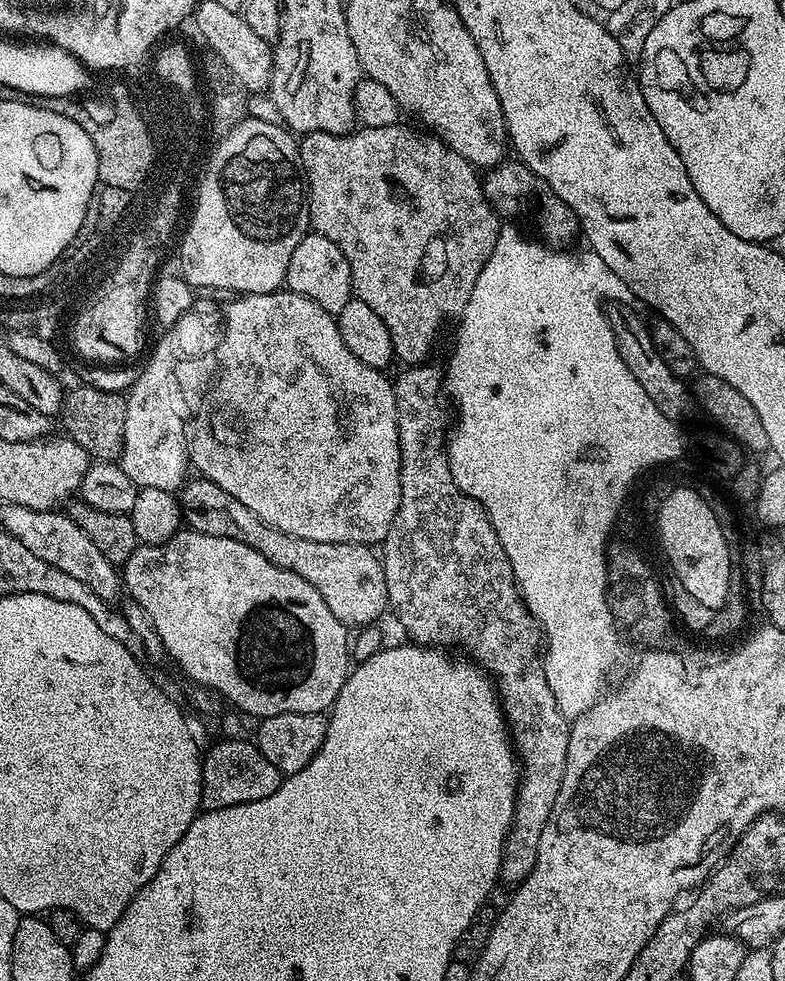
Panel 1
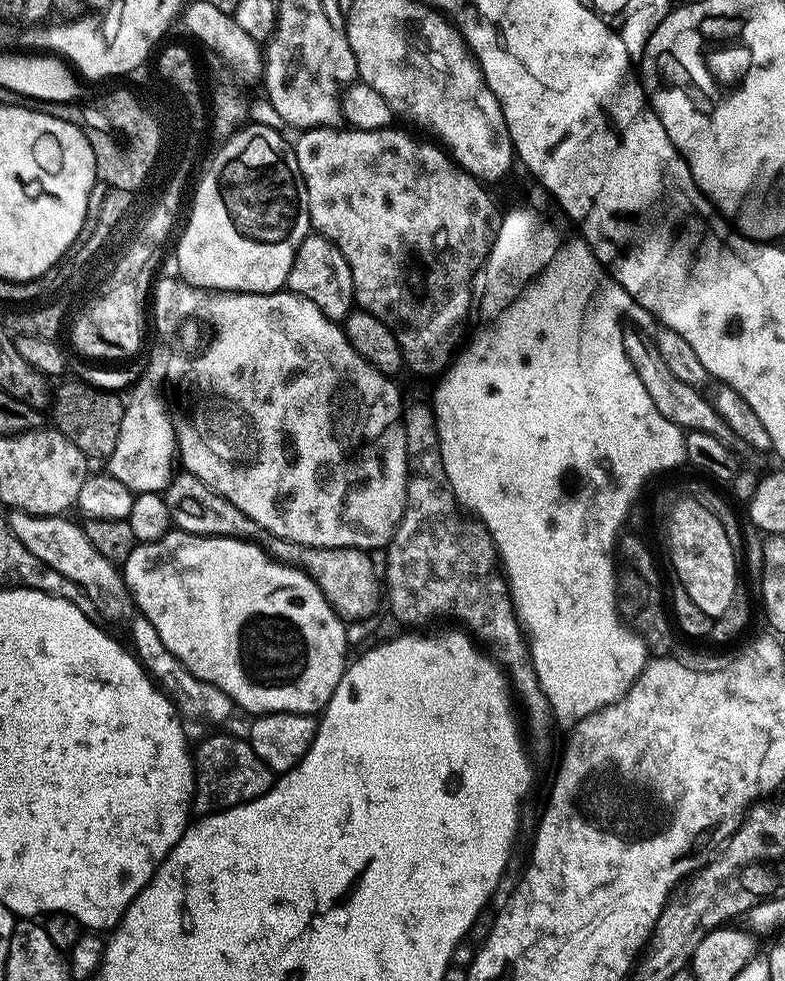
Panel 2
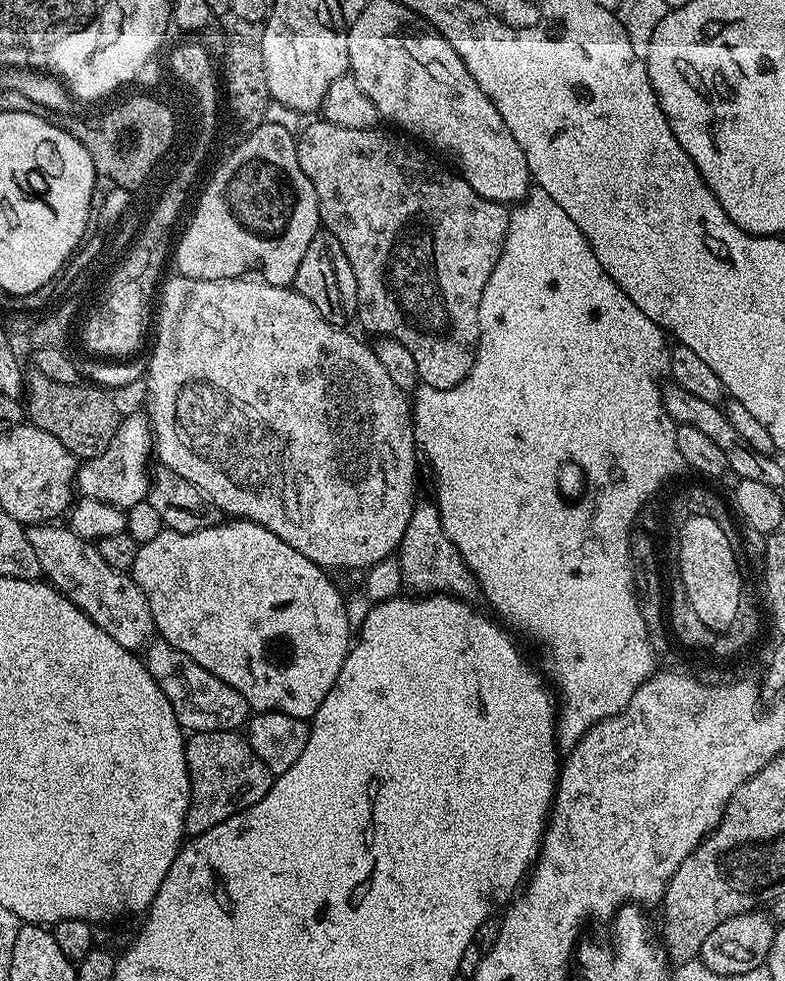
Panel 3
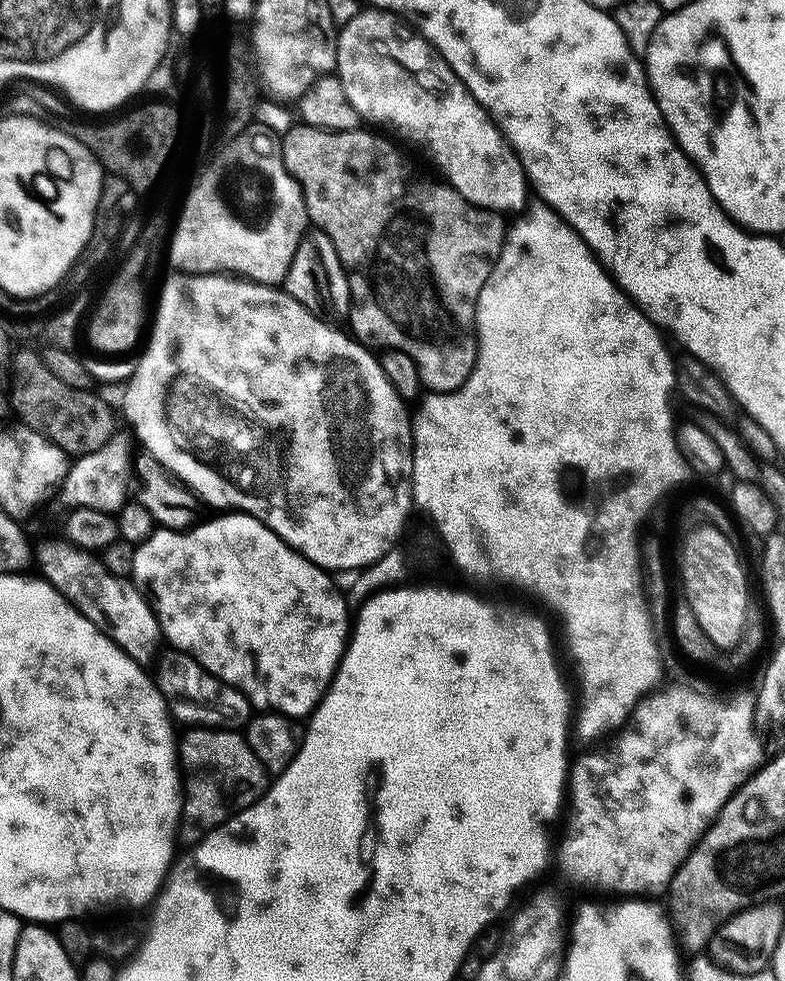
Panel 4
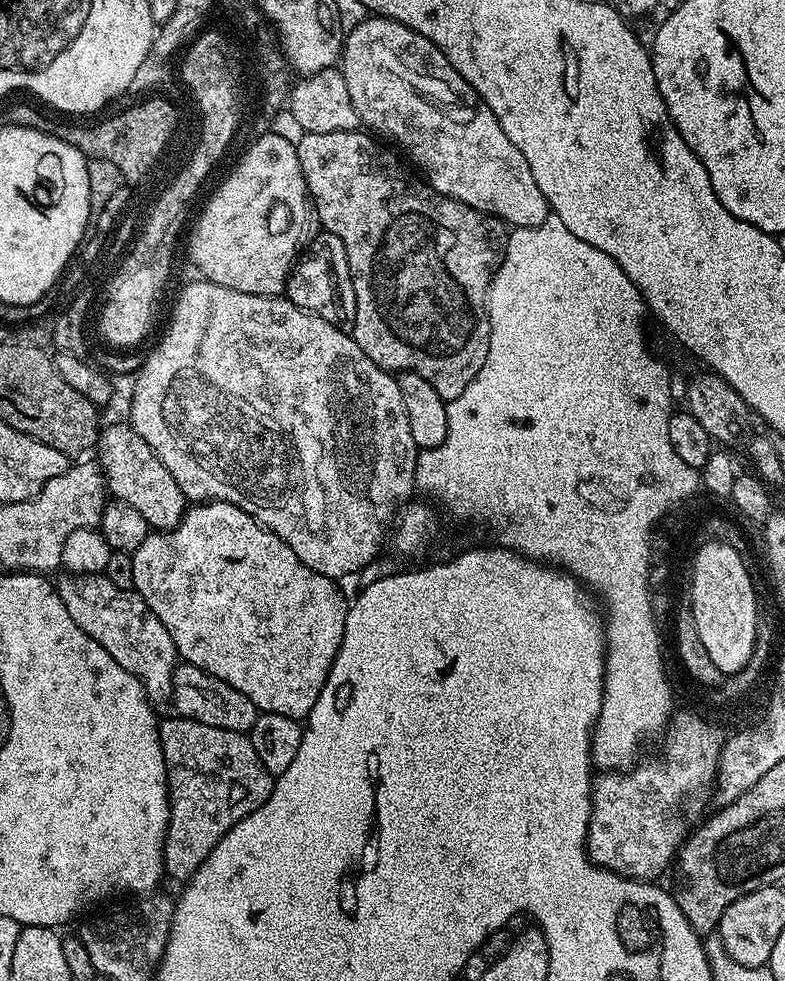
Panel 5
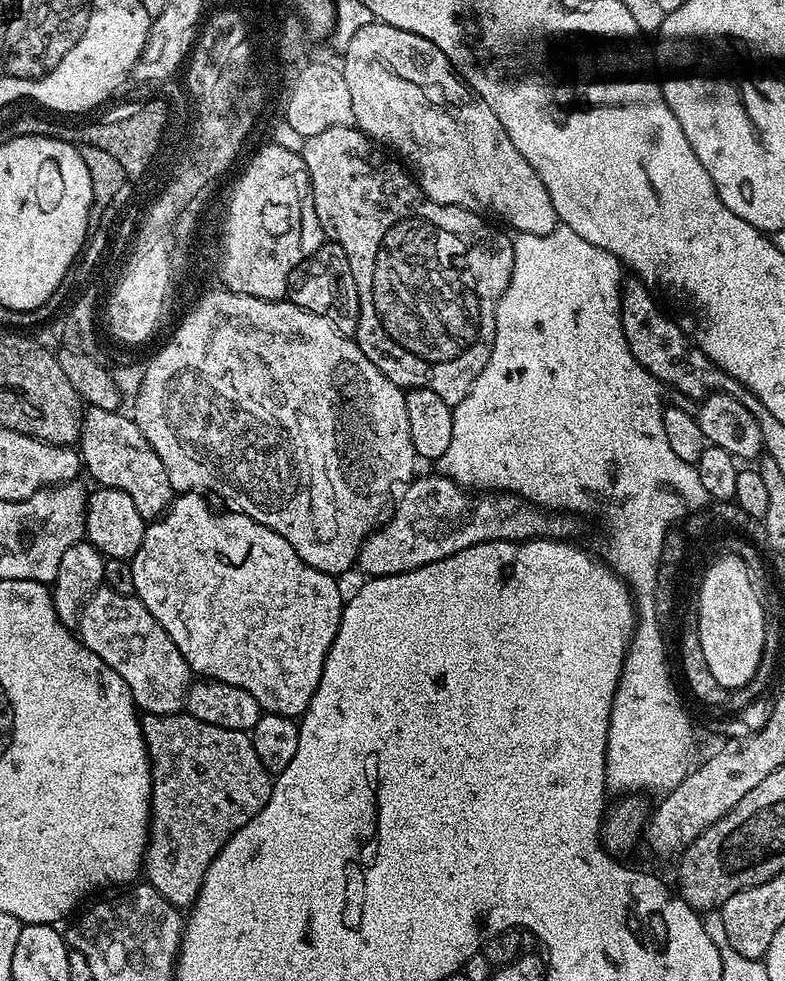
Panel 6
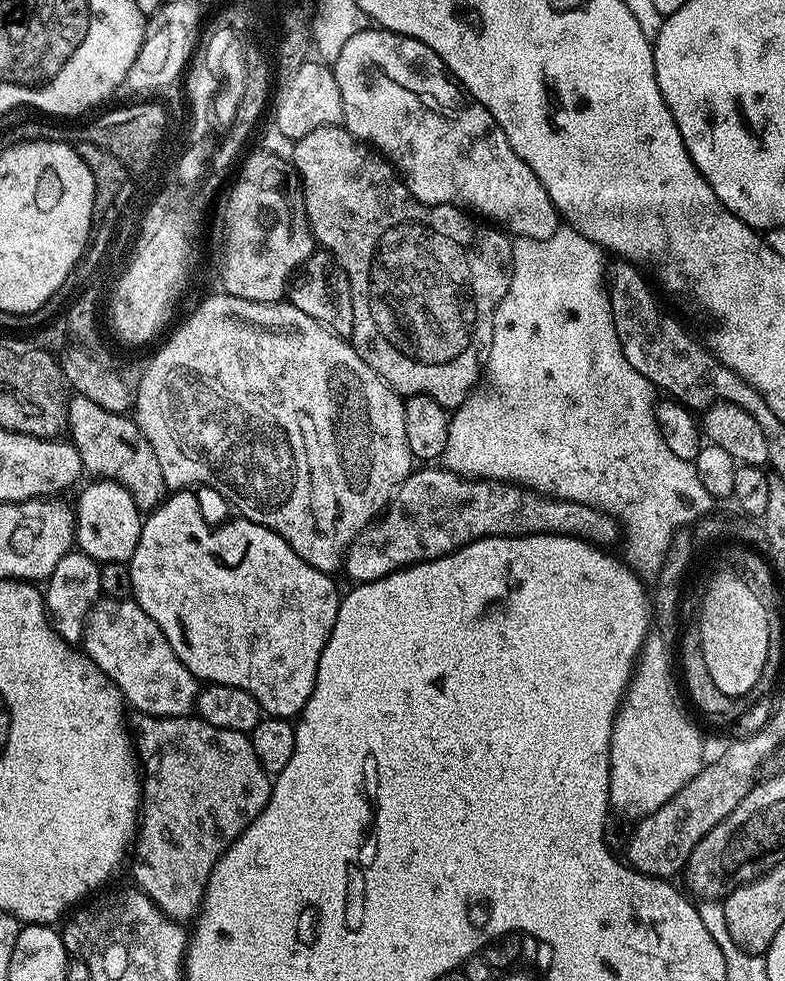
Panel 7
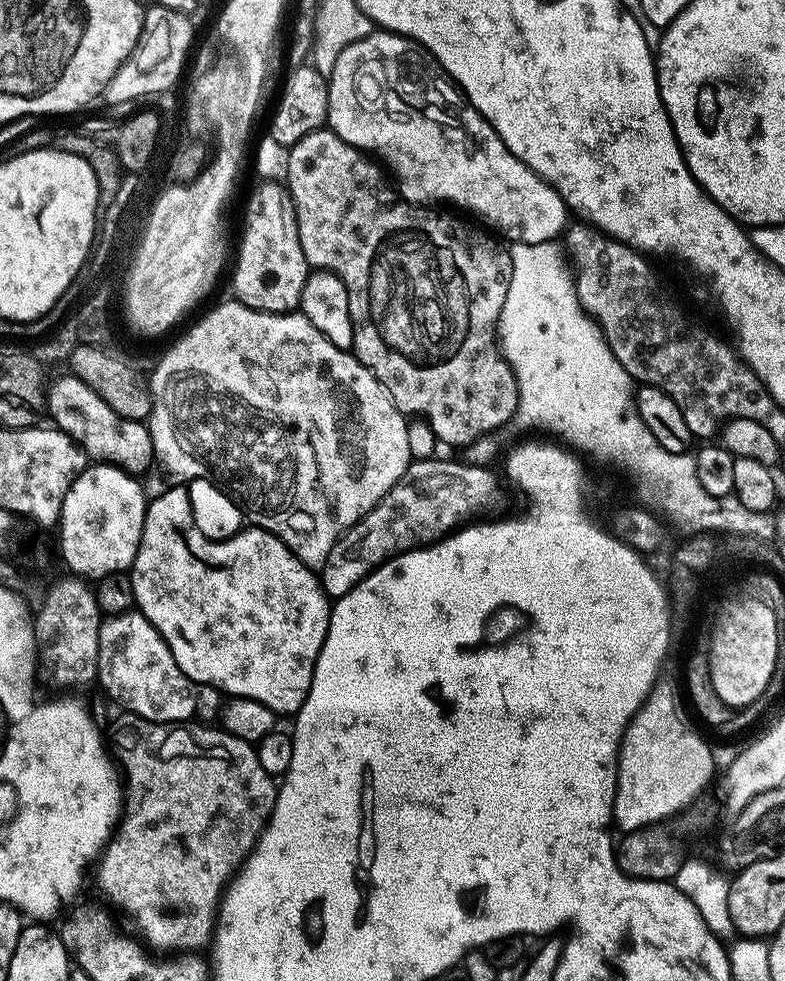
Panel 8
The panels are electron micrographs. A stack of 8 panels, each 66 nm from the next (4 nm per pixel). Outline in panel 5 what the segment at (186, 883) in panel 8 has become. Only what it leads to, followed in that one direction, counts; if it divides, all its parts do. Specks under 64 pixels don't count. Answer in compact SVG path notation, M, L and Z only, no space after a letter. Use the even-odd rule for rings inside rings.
M185 716L161 719L160 745L168 775L168 831L164 838L164 871L187 882L214 846L242 818L270 798L274 777L262 766L247 735L218 730Z

